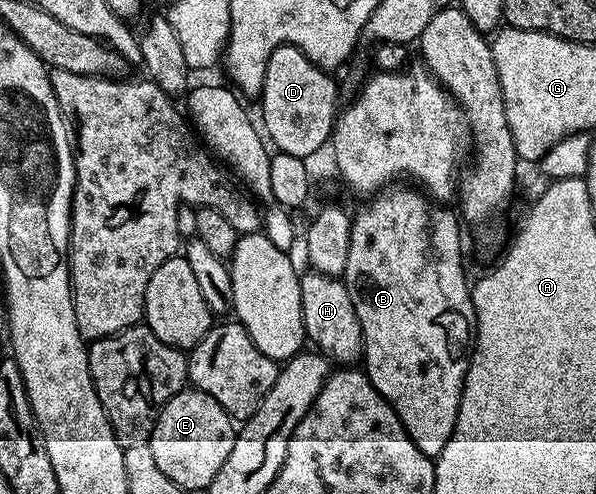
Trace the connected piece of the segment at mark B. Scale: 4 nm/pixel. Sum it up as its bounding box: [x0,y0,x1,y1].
[344,185,478,459]

